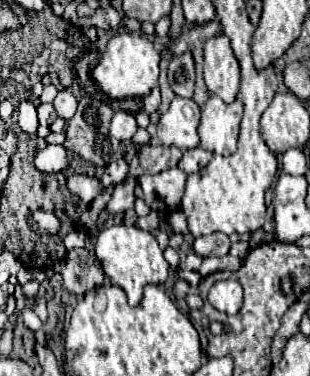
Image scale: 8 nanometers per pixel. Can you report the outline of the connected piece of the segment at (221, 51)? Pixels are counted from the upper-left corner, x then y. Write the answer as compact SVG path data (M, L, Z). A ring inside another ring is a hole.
M217 35L205 43L205 83L225 103L233 103L239 93L239 63L225 35Z

